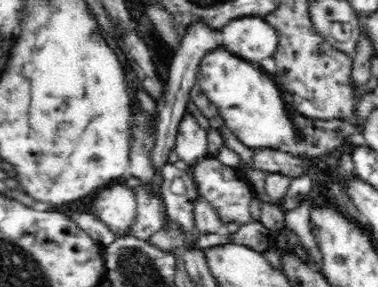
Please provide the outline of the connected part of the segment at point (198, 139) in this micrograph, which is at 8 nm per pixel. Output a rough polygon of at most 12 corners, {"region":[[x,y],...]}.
{"region":[[190,113],[182,117],[175,151],[182,166],[207,153],[207,132]]}

